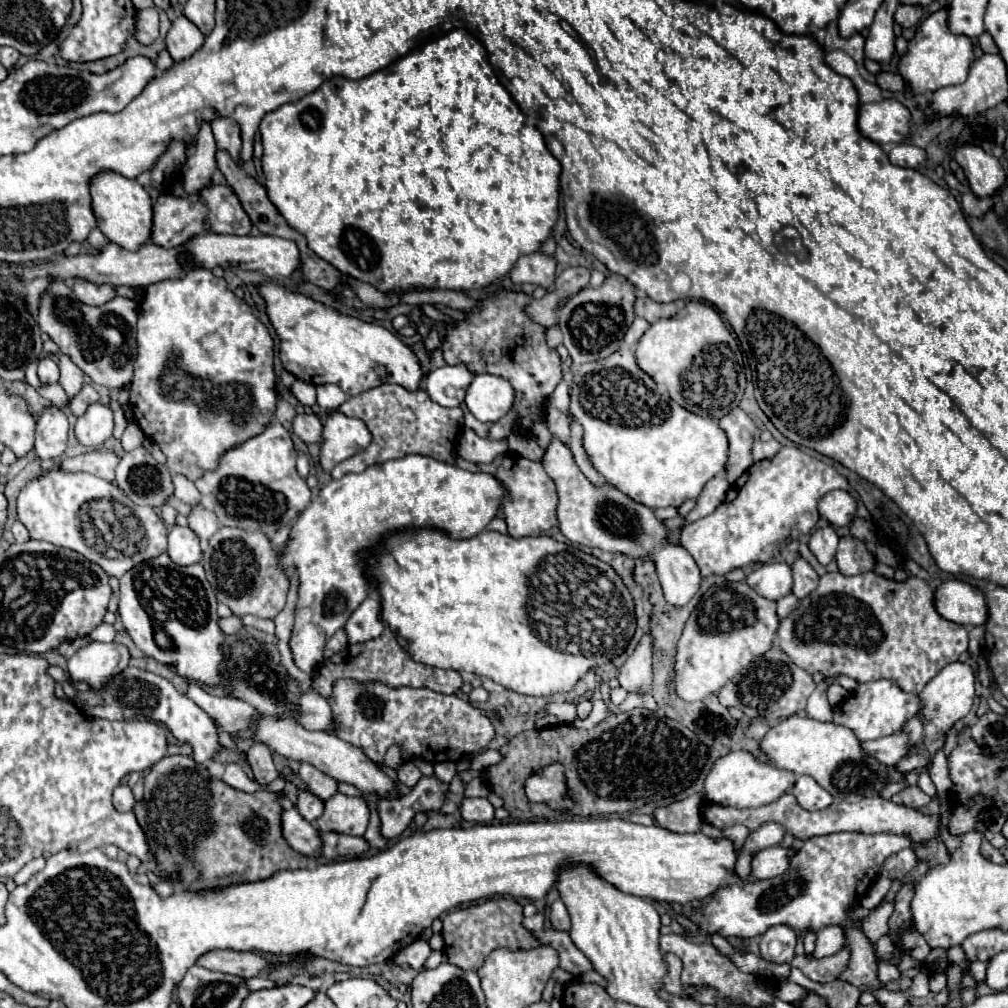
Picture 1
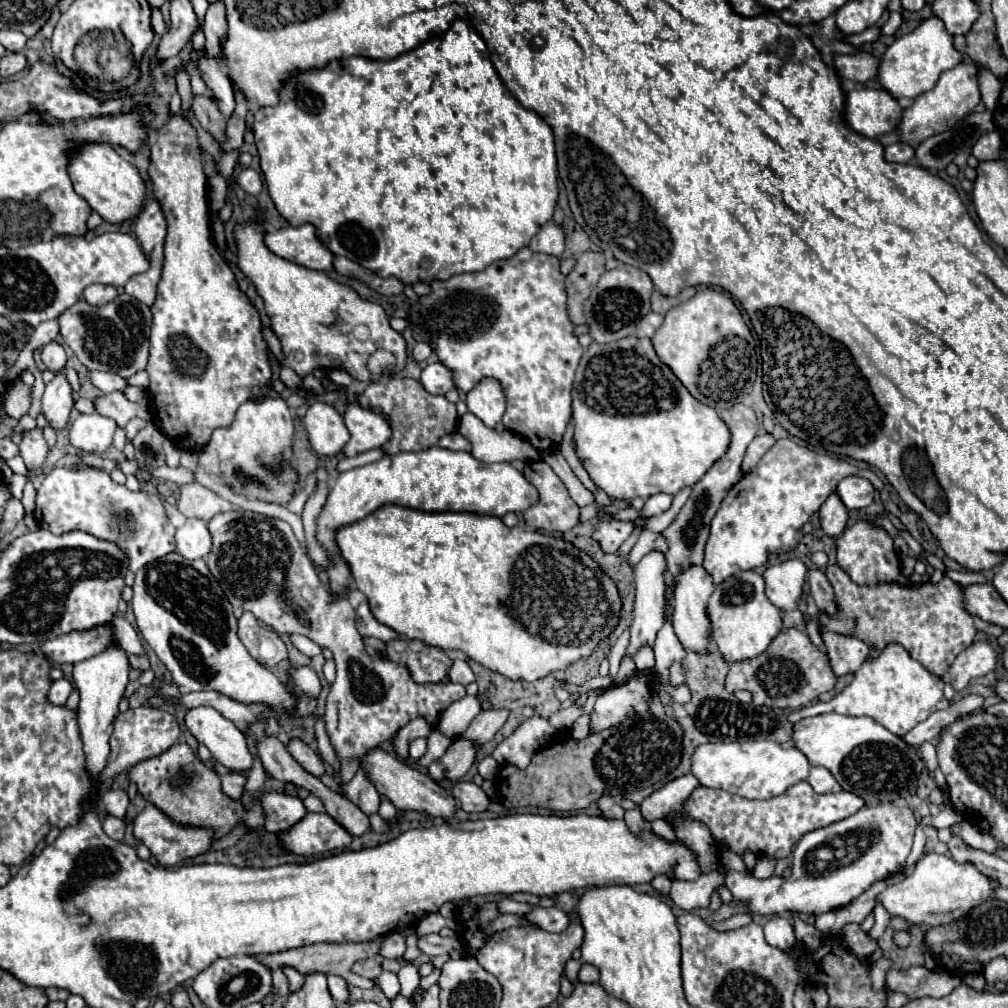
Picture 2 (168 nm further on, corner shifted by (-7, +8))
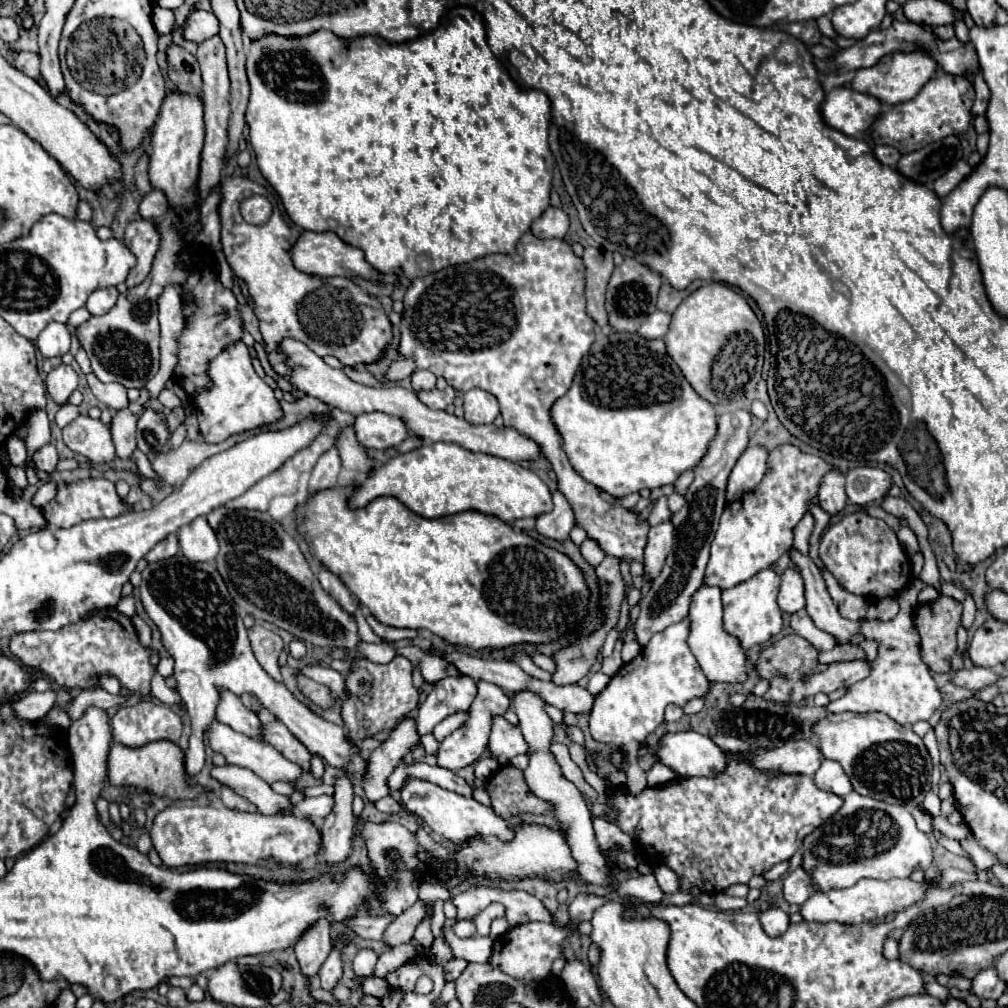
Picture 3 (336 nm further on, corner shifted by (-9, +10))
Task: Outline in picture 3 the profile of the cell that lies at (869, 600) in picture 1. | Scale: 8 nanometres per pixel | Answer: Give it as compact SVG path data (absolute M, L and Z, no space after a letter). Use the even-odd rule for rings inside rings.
M945 595L937 597L933 603L917 605L913 609L913 623L921 635L921 659L927 663L931 671L937 671L937 673L951 671L951 657L957 649L955 631L961 623L961 609L963 609L961 603L955 603L951 597L945 597Z

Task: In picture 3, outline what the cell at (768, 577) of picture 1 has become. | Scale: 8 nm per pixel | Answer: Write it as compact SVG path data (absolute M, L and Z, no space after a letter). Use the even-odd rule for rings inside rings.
M787 569L781 575L781 589L777 603L781 611L785 613L795 613L805 607L805 595L803 595L803 579L797 569Z

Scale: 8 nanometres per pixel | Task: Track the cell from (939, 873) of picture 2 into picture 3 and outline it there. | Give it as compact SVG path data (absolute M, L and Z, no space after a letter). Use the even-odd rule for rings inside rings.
M861 879L857 885L847 889L831 889L831 891L815 891L803 905L801 917L813 923L863 923L871 919L883 919L889 913L897 913L907 909L909 905L921 901L929 889L929 883L915 883L911 879L891 879L891 881L875 881Z

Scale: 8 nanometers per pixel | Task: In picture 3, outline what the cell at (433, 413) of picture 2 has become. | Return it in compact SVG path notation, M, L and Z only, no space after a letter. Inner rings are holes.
M453 387L431 389L431 391L419 391L417 395L419 395L419 401L431 409L447 409L455 399L455 389Z

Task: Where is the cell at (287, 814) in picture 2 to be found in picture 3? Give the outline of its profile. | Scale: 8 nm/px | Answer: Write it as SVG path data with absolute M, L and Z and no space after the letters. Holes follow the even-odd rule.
M229 763L221 767L213 765L211 777L217 779L221 785L231 787L241 797L249 799L253 805L257 805L259 813L263 815L277 815L279 809L291 807L287 797L275 793L263 779L259 779L253 771L247 771L243 767L235 767Z

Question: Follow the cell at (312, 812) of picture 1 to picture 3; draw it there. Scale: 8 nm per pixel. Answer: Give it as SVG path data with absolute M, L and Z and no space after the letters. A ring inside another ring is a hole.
M319 795L319 797L311 797L311 799L303 799L301 803L295 805L295 813L297 815L311 815L315 819L323 819L331 813L333 807L333 797L331 795Z

